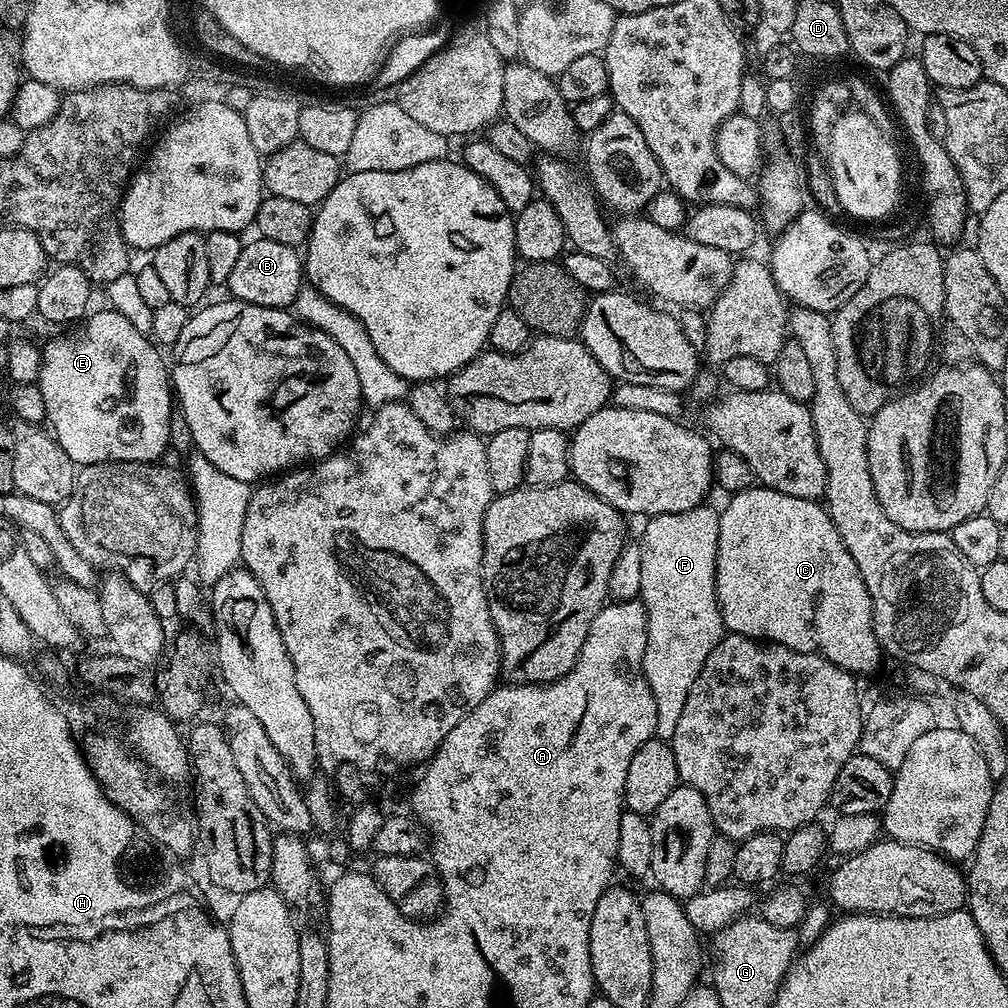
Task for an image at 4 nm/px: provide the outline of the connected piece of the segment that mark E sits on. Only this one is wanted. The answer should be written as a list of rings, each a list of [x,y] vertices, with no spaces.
[[[113,310],[94,312],[83,322],[77,323],[71,330],[65,331],[68,332],[65,336],[56,336],[48,345],[43,345],[38,383],[42,390],[42,398],[46,402],[47,423],[49,425],[52,423],[51,435],[61,444],[62,449],[66,450],[66,454],[70,456],[76,466],[107,464],[110,460],[159,461],[163,457],[160,455],[164,451],[167,453],[170,448],[168,441],[170,438],[170,416],[174,403],[174,389],[170,383],[170,368],[162,364],[162,359],[158,356],[157,345],[145,333],[136,330],[122,314]]]

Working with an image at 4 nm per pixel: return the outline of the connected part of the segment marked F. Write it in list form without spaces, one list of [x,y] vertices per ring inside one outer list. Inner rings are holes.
[[[707,503],[699,504],[697,508],[691,508],[685,512],[670,512],[651,517],[644,528],[644,537],[638,540],[640,553],[642,554],[642,586],[639,599],[644,606],[644,614],[648,618],[648,633],[646,634],[646,654],[644,655],[644,677],[654,694],[654,706],[656,707],[656,736],[661,740],[671,741],[674,734],[674,726],[678,726],[678,717],[682,715],[682,706],[686,706],[686,698],[690,694],[690,686],[694,686],[694,678],[702,670],[706,658],[710,658],[710,650],[718,646],[718,642],[726,635],[724,619],[718,606],[716,597],[716,543],[720,533],[720,512],[717,509],[708,508]]]

